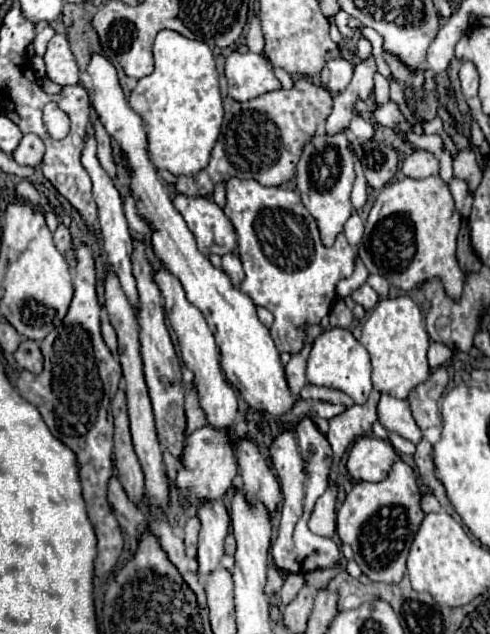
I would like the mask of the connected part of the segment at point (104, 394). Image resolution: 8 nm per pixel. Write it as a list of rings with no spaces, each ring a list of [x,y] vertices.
[[[82,243],[76,249],[76,281],[74,281],[74,299],[60,327],[46,335],[42,341],[44,355],[44,371],[40,375],[32,375],[22,371],[16,387],[20,395],[38,407],[42,419],[56,439],[68,445],[76,457],[80,467],[82,495],[86,501],[90,523],[98,537],[98,557],[96,557],[96,575],[106,575],[118,561],[122,553],[122,529],[118,537],[118,521],[110,511],[106,491],[108,481],[114,475],[112,467],[112,423],[108,421],[110,407],[110,391],[118,389],[118,381],[122,371],[108,373],[108,363],[112,359],[106,343],[100,335],[100,303],[96,297],[96,265],[94,255],[88,243]]]

